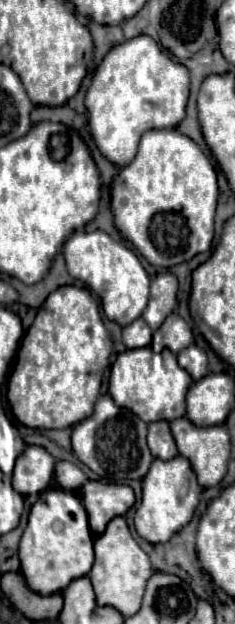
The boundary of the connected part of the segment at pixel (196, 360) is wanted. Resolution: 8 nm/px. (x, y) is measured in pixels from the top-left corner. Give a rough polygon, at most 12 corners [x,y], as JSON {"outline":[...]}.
{"outline":[[198,345],[180,351],[178,365],[194,381],[208,373],[207,355]]}

